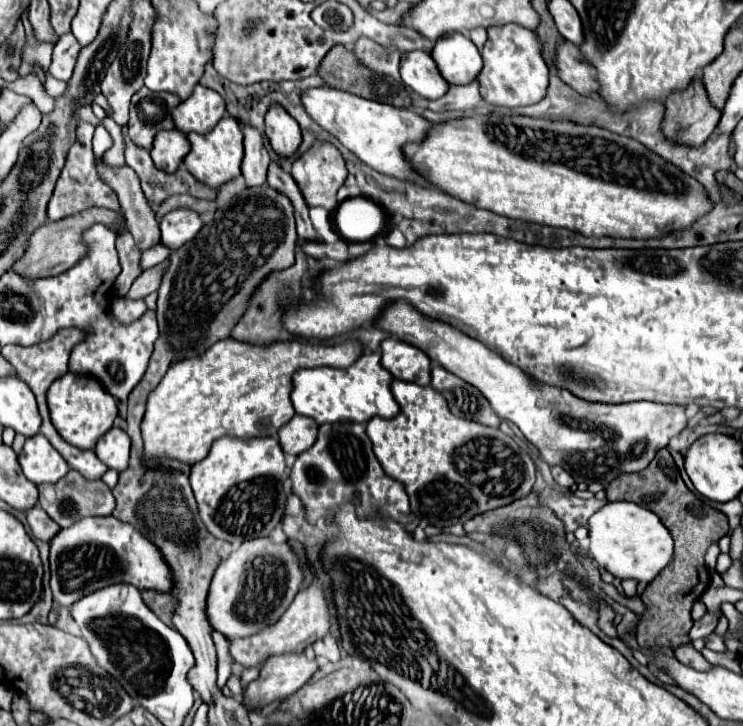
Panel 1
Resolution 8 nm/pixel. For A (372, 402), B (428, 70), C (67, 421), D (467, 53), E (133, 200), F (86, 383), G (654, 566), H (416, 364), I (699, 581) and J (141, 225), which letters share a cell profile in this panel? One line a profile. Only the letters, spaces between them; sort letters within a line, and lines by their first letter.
A
B
C F
D
E J
G
H
I

